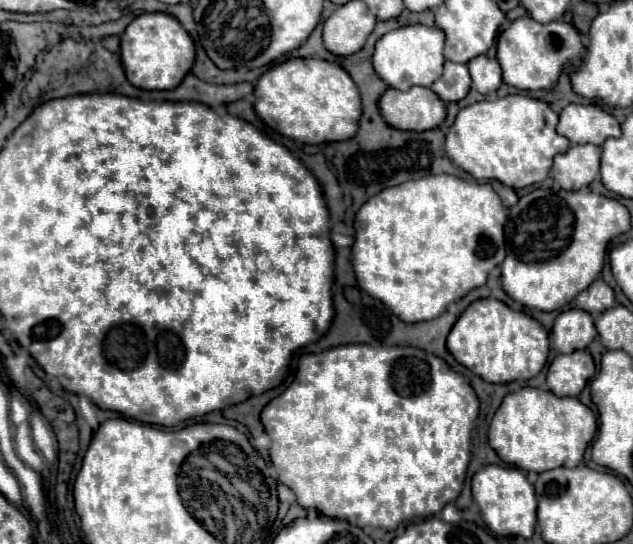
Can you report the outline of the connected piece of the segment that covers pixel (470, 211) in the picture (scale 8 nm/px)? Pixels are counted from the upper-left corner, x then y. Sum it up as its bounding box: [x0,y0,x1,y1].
[352,175,506,323]

